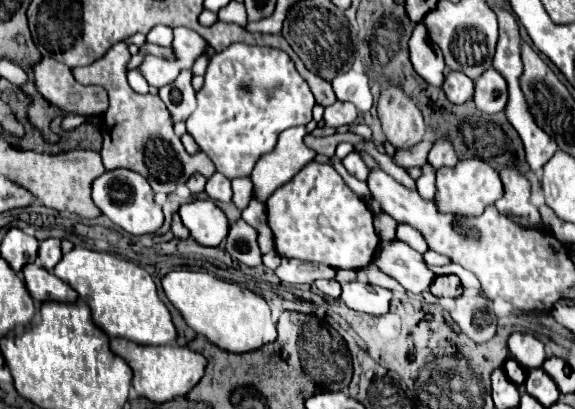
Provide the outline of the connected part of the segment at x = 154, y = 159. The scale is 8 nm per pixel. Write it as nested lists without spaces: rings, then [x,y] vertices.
[[[120,42],[114,44],[100,60],[96,60],[90,66],[74,68],[72,74],[80,84],[98,84],[104,86],[110,96],[110,110],[104,114],[104,144],[100,154],[106,170],[112,168],[128,168],[134,172],[140,172],[142,176],[148,176],[148,182],[156,194],[170,194],[176,190],[176,184],[184,184],[194,172],[202,172],[204,176],[210,176],[216,168],[208,156],[202,152],[196,156],[190,156],[180,138],[172,130],[172,118],[168,116],[168,108],[160,100],[160,96],[152,94],[138,94],[130,88],[126,80],[126,64],[130,62],[128,44]]]

